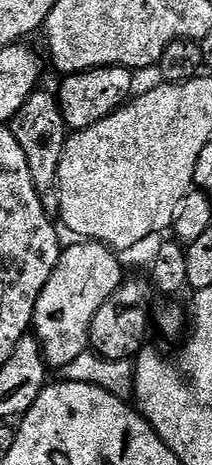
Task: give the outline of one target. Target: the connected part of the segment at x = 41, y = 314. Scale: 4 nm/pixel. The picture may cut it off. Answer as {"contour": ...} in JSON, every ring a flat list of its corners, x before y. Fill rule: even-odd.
{"contour":[[75,241,72,247,64,246,60,250,57,265,49,281,45,281,45,289,41,289,41,297,37,297,33,320,33,334,39,340,48,368,61,369,66,363,73,361,73,357,81,357,81,353,88,350,91,322,97,309,101,309,101,305,105,305,111,294,125,282,119,259,120,256,104,243]]}

